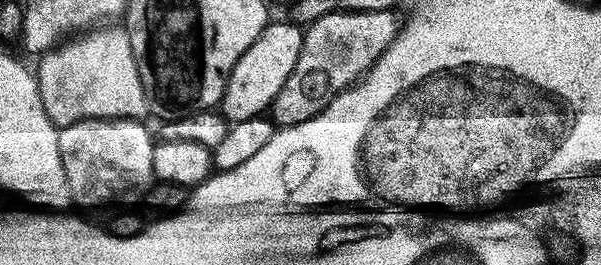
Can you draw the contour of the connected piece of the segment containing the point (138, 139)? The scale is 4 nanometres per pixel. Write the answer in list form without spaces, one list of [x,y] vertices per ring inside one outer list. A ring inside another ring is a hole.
[[[79,120],[70,126],[59,129],[58,154],[62,154],[62,170],[66,170],[66,186],[70,186],[72,203],[77,209],[108,208],[111,204],[122,204],[118,206],[132,206],[132,203],[134,203],[135,200],[136,203],[143,201],[148,189],[151,188],[154,183],[154,154],[152,153],[154,136],[152,137],[142,125],[143,123],[141,123],[140,120]]]

